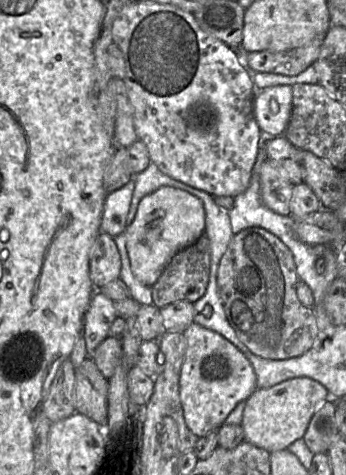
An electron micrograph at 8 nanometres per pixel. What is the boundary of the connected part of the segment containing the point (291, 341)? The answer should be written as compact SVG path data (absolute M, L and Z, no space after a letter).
M249 227L233 235L227 250L223 254L218 271L217 271L217 291L221 299L221 303L226 315L226 318L234 329L239 340L245 344L248 349L255 355L264 359L282 360L287 358L298 357L307 352L314 344L318 335L318 326L315 313L312 307L304 306L298 299L296 286L298 283L298 275L296 272L296 265L294 257L290 249L273 233L260 227Z

